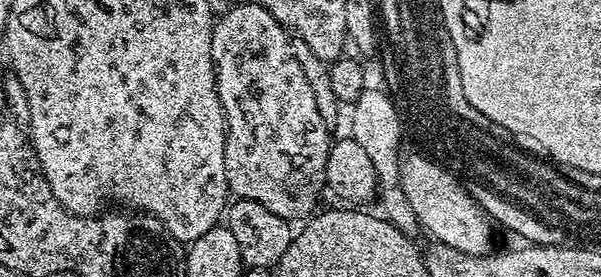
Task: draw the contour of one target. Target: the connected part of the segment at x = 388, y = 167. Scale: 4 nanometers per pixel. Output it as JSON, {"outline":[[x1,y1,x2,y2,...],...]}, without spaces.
{"outline":[[368,87,362,92,360,99,354,102,352,112,354,112,354,118,350,121,349,136,356,143,360,143,360,147,364,147,364,151,372,163,376,193,380,201,382,197,383,210,381,209,381,212,386,220,393,223,401,233,414,235,414,232,419,232,420,224,408,203,408,195,404,193,402,186,402,162,404,160,402,125,404,125,404,119,400,115,395,115,389,92,382,90,381,93,374,87]]}

